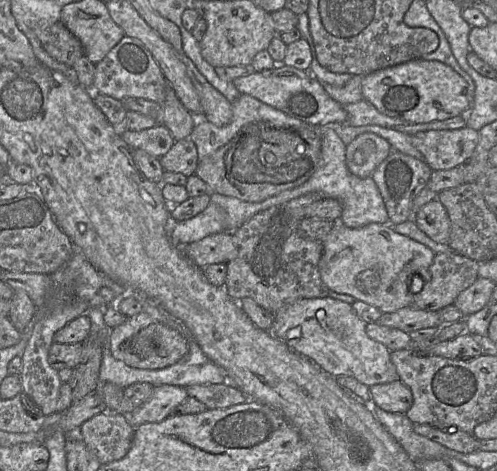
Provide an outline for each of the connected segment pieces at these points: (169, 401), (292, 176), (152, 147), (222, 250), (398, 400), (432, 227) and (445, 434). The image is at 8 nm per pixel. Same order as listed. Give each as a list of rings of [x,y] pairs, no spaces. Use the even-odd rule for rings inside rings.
[[[173,385],[154,386],[152,396],[140,407],[123,414],[134,428],[144,423],[161,422],[176,413],[177,407],[188,397],[184,387]]]
[[[253,122],[244,126],[227,144],[199,162],[195,174],[214,193],[247,202],[262,202],[283,191],[303,185],[321,165],[321,125],[277,129]]]
[[[161,124],[141,131],[121,128],[119,133],[132,150],[140,149],[157,158],[165,155],[176,142],[169,130]]]
[[[231,233],[212,234],[180,249],[192,263],[200,268],[211,264],[228,263],[238,254],[238,247]]]
[[[400,380],[369,387],[370,403],[387,412],[405,414],[413,404],[412,392]]]
[[[437,199],[422,206],[412,218],[417,227],[437,243],[448,244],[451,224],[443,204]]]
[[[414,424],[413,430],[418,435],[460,453],[472,453],[478,449],[478,439],[463,430],[444,430],[430,424]]]

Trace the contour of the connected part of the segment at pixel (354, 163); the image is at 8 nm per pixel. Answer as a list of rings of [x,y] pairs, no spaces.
[[[362,133],[346,147],[347,167],[355,176],[370,177],[392,150],[392,145],[383,137]]]

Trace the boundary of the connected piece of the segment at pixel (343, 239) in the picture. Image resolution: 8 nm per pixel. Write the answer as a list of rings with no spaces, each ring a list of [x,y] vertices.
[[[336,222],[323,241],[323,253],[319,261],[321,280],[332,291],[347,294],[356,300],[376,307],[381,313],[397,311],[412,305],[413,294],[408,290],[407,279],[433,263],[435,253],[425,245],[398,234],[389,224],[371,223],[360,228],[348,228]]]

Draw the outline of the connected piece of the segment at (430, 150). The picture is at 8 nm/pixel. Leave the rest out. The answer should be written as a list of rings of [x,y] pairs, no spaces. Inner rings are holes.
[[[468,127],[429,130],[411,135],[412,144],[433,171],[449,170],[465,161],[478,145],[478,131]]]

